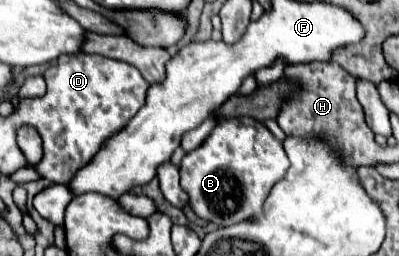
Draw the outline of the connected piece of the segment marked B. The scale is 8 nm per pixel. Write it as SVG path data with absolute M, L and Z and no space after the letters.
M228 118L218 122L218 126L212 130L212 134L204 140L202 146L188 152L182 158L180 164L180 184L190 196L190 208L194 214L206 222L216 224L218 228L232 226L238 222L244 222L256 214L262 214L262 204L270 192L270 188L286 174L290 162L282 148L282 144L270 134L270 130L260 122L254 122L254 126L242 126L238 118Z

